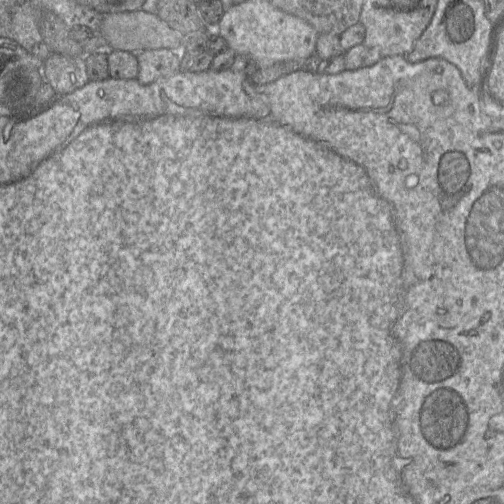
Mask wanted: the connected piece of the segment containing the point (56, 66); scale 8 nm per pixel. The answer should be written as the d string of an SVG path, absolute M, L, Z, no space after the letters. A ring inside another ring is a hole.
M53 53L42 68L44 82L48 82L57 94L69 94L82 88L90 78L85 57L68 57Z

